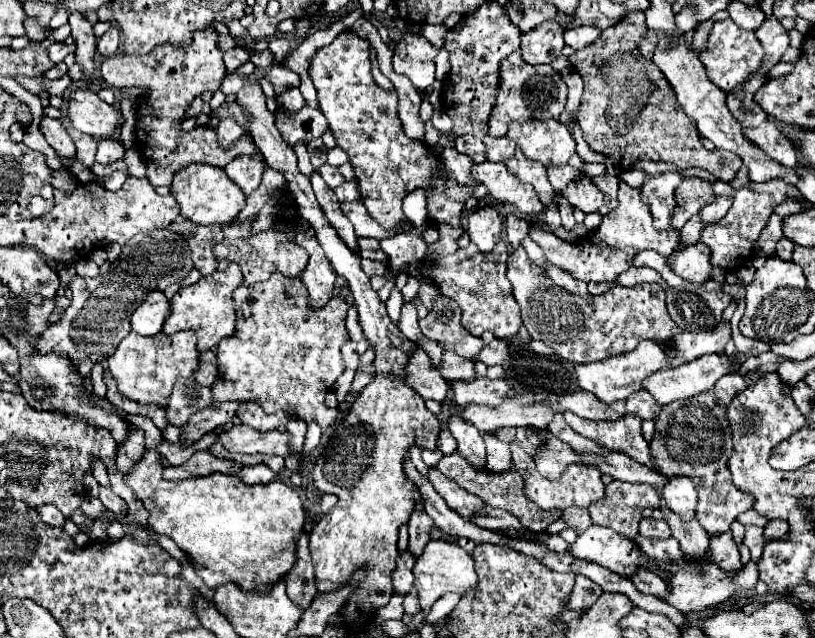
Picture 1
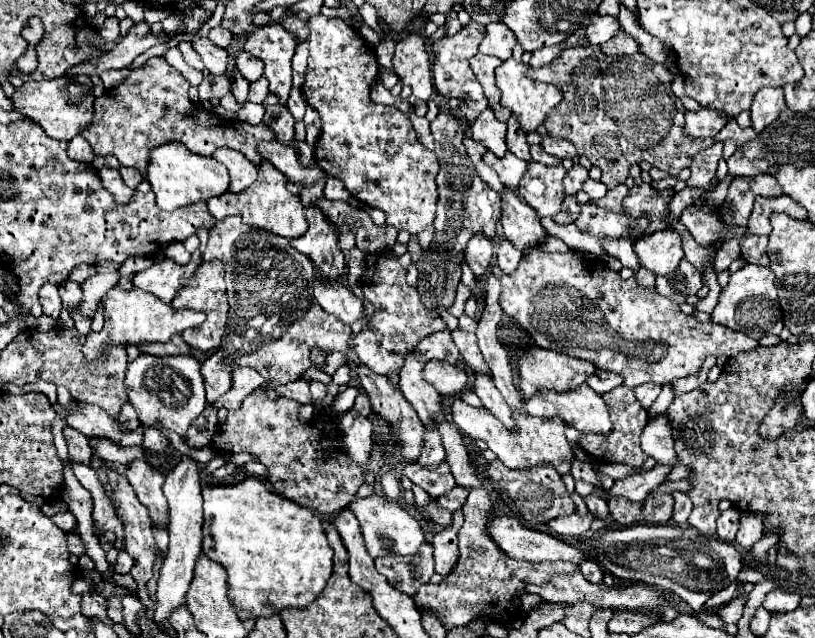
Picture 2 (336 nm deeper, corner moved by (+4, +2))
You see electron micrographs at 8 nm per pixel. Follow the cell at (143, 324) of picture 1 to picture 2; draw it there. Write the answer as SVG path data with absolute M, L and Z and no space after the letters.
M198 250L192 256L194 258L188 264L182 266L182 264L176 264L172 258L164 256L162 252L158 252L154 256L156 262L150 268L138 272L132 282L138 288L142 288L146 292L152 292L154 296L158 296L162 302L170 304L172 298L174 298L174 294L182 286L182 280L190 278L196 272L196 268L200 266L200 262L202 262L202 254Z

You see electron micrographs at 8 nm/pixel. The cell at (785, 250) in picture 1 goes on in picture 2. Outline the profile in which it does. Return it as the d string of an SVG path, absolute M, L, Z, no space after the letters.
M748 234L740 240L740 254L748 264L768 266L770 260L766 256L766 244L768 244L766 236L750 236Z

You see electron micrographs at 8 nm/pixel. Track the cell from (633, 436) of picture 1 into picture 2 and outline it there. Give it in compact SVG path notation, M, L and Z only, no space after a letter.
M586 384L566 390L566 392L556 392L556 390L540 390L538 396L524 398L524 408L532 416L560 416L566 424L574 426L578 432L594 432L594 434L608 434L612 424L608 416L608 408L604 400Z

